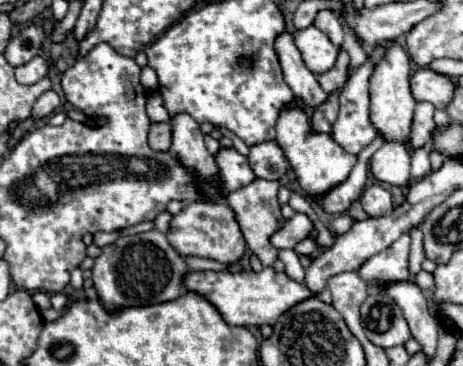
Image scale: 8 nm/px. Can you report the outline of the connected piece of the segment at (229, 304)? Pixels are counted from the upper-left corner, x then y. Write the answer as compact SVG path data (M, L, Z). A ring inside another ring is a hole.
M262 268L262 272L190 272L186 274L184 286L210 300L230 326L272 326L280 314L290 310L290 306L312 296L306 284L296 282L288 278L286 272L276 272L274 268Z

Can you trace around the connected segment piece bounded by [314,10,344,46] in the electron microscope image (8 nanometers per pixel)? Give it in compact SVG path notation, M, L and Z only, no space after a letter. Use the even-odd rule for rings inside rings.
M320 10L316 14L316 20L314 20L314 26L320 28L322 32L328 34L328 38L336 44L336 46L342 46L342 28L340 28L340 22L336 20L336 16L330 12L330 10Z

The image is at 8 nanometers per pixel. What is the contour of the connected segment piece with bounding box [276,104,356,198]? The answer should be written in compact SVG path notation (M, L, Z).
M286 104L280 110L278 116L278 124L276 124L276 142L282 146L290 166L296 172L296 178L300 182L300 186L312 196L318 198L324 192L328 192L330 188L334 188L336 184L344 182L350 174L350 170L356 164L356 156L354 154L346 154L344 148L340 148L330 134L314 134L310 120L304 112L304 108L300 104Z

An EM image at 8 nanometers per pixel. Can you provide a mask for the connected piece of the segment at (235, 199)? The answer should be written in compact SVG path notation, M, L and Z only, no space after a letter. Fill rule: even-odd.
M254 180L248 186L244 186L242 190L236 190L232 194L226 196L228 206L234 210L234 216L238 218L238 224L242 228L242 234L246 238L248 248L260 258L262 266L272 266L274 260L278 258L278 250L270 244L270 236L284 224L284 218L280 214L280 204L278 204L278 182L272 180Z

